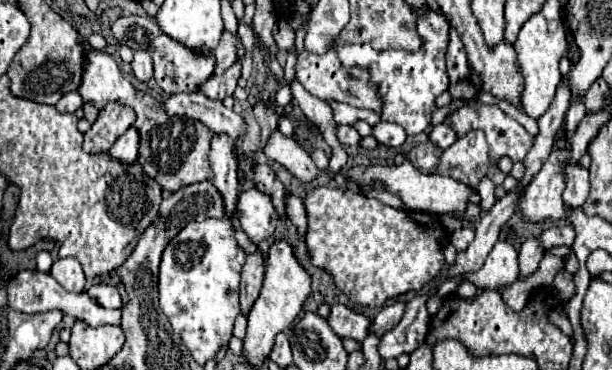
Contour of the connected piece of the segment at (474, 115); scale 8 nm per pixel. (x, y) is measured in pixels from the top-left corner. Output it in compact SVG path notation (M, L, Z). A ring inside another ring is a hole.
M464 79L464 81L456 83L456 85L450 85L448 91L450 91L450 95L452 95L452 101L464 101L462 107L454 109L454 111L444 119L444 123L446 123L450 129L454 129L454 133L456 133L458 139L464 137L464 135L470 133L470 131L484 131L486 141L488 141L488 147L490 147L490 151L488 151L490 165L496 167L502 157L510 157L514 163L516 163L516 161L524 161L526 153L532 149L534 137L528 135L528 131L526 131L518 121L514 121L512 117L508 117L498 105L482 105L482 103L476 103L478 89L476 89L476 87L472 85L472 81L468 81L468 79Z

